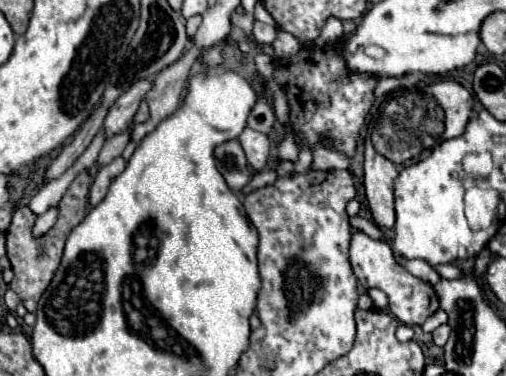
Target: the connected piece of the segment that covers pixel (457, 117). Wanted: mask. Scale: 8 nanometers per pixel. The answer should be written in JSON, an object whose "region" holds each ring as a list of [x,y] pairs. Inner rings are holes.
{"region":[[[443,80],[430,84],[423,88],[427,94],[435,96],[439,105],[445,112],[445,132],[441,135],[441,142],[451,138],[457,138],[465,132],[471,108],[473,108],[473,96],[471,92],[453,80]]]}

